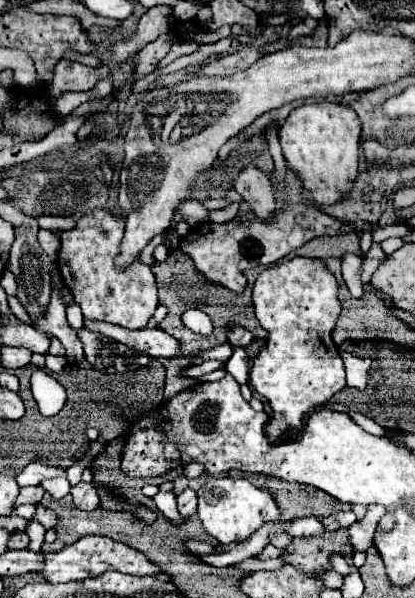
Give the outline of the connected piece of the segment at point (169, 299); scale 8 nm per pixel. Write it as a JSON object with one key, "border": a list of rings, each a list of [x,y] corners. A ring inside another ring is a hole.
{"border":[[[171,249],[169,257],[165,261],[157,261],[153,265],[153,273],[157,279],[157,287],[159,287],[159,303],[167,307],[167,317],[159,323],[159,329],[165,329],[167,333],[171,333],[175,339],[181,341],[183,345],[183,353],[187,353],[187,357],[191,357],[191,361],[195,361],[195,353],[205,351],[205,349],[213,349],[217,345],[225,343],[225,333],[229,325],[241,325],[245,329],[249,329],[255,337],[265,339],[269,333],[259,325],[255,313],[253,313],[253,303],[251,303],[251,283],[257,279],[257,275],[263,271],[263,267],[253,267],[245,271],[247,277],[247,289],[243,295],[237,295],[225,287],[219,285],[211,285],[209,281],[203,281],[203,277],[199,277],[199,273],[195,271],[195,267],[191,265],[191,259],[185,253],[179,253],[179,249]],[[189,307],[199,307],[201,311],[205,311],[213,323],[215,323],[215,339],[213,337],[201,337],[197,333],[191,333],[187,327],[183,327],[181,323],[181,311],[189,309]]]}

